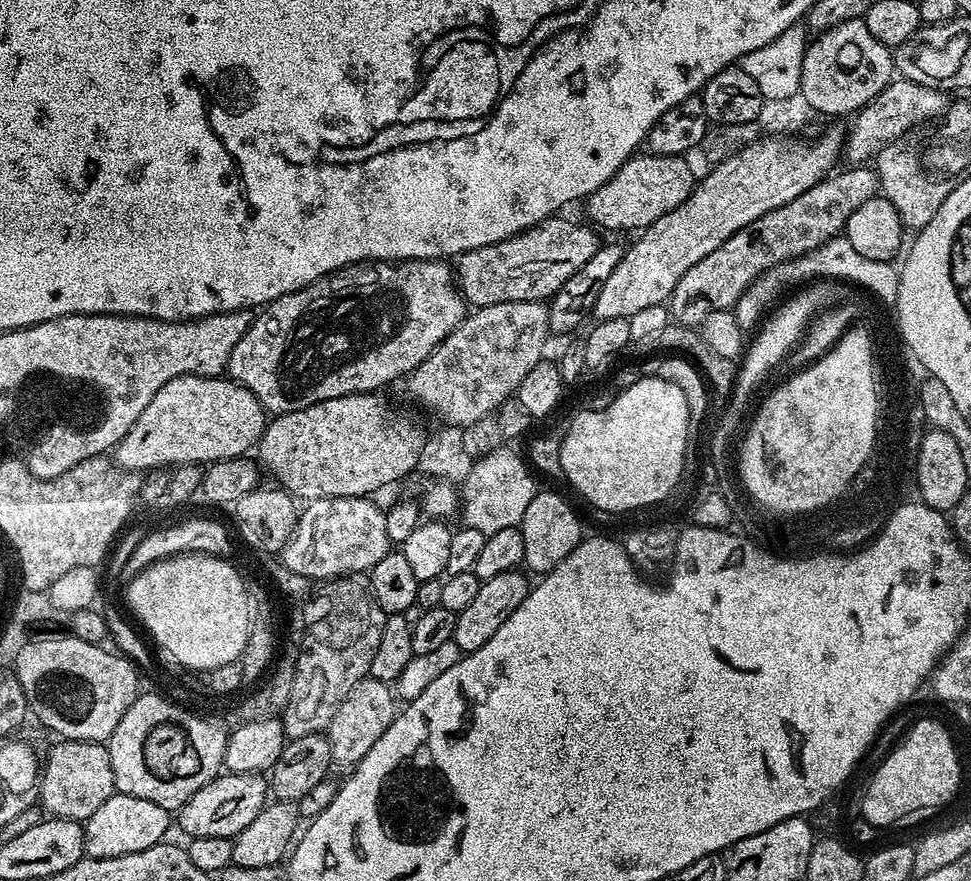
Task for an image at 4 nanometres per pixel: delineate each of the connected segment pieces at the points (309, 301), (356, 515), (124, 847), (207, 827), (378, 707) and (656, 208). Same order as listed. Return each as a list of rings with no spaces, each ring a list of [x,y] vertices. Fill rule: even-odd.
[[[402,260],[399,262],[365,262],[342,268],[338,272],[331,272],[320,280],[315,280],[310,286],[302,290],[294,290],[267,306],[253,319],[252,325],[242,334],[238,346],[230,354],[230,362],[226,369],[227,375],[236,383],[241,384],[250,394],[258,398],[265,413],[279,414],[302,410],[306,406],[314,406],[318,402],[326,402],[330,398],[342,398],[359,392],[380,392],[387,384],[392,384],[396,379],[407,377],[447,338],[456,327],[464,320],[466,315],[466,301],[464,295],[454,279],[454,268],[451,263],[442,260]]]
[[[367,496],[307,501],[282,551],[283,567],[293,575],[307,577],[312,582],[367,573],[378,562],[382,562],[390,550],[385,509],[379,508],[374,501]]]
[[[113,792],[84,824],[84,850],[94,858],[114,858],[122,854],[134,854],[161,843],[168,832],[169,809],[158,806],[146,798]]]
[[[225,771],[202,790],[198,790],[179,809],[180,828],[185,837],[205,836],[206,838],[235,838],[242,830],[256,824],[258,814],[270,800],[270,784],[259,772]]]
[[[371,678],[359,680],[354,690],[346,694],[342,706],[338,706],[326,729],[333,765],[340,767],[341,764],[344,770],[348,770],[362,762],[362,758],[366,758],[366,753],[370,751],[370,746],[374,746],[374,742],[378,742],[382,734],[386,734],[386,730],[396,719],[397,711],[398,697],[389,685]]]
[[[647,150],[630,157],[617,170],[614,178],[610,178],[610,182],[598,186],[598,190],[587,196],[587,219],[597,229],[609,228],[612,232],[635,233],[649,228],[658,222],[658,218],[662,218],[662,214],[670,214],[670,210],[682,206],[682,202],[690,198],[692,189],[698,183],[698,176],[697,173],[692,173],[692,168],[686,161],[684,156],[655,156]]]

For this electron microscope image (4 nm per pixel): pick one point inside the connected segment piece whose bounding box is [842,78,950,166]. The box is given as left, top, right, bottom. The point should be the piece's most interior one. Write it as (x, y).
(902, 105)

